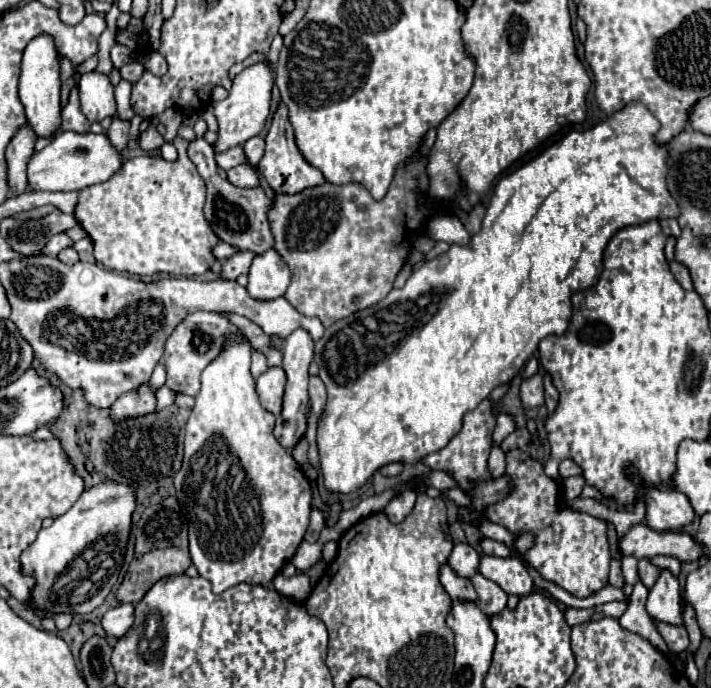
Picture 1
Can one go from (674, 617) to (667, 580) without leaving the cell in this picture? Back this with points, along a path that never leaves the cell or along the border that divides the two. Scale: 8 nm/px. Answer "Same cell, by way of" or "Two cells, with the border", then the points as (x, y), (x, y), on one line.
Same cell, by way of (671, 587)

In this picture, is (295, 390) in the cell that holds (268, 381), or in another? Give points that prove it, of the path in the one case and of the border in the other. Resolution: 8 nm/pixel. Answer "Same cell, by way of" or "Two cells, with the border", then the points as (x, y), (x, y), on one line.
Two cells, with the border (276, 417), (279, 417), (281, 415), (283, 409), (283, 398), (286, 386), (286, 374), (282, 367)

